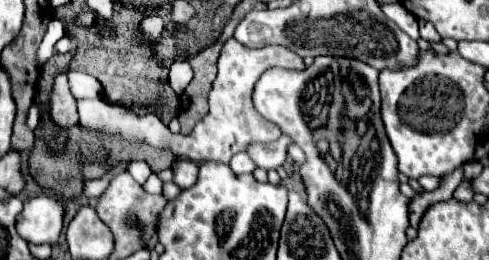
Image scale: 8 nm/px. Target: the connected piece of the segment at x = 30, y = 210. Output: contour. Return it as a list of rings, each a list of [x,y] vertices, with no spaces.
[[[41,194],[25,202],[23,212],[17,216],[17,232],[33,244],[55,244],[63,228],[63,218],[63,198]]]

